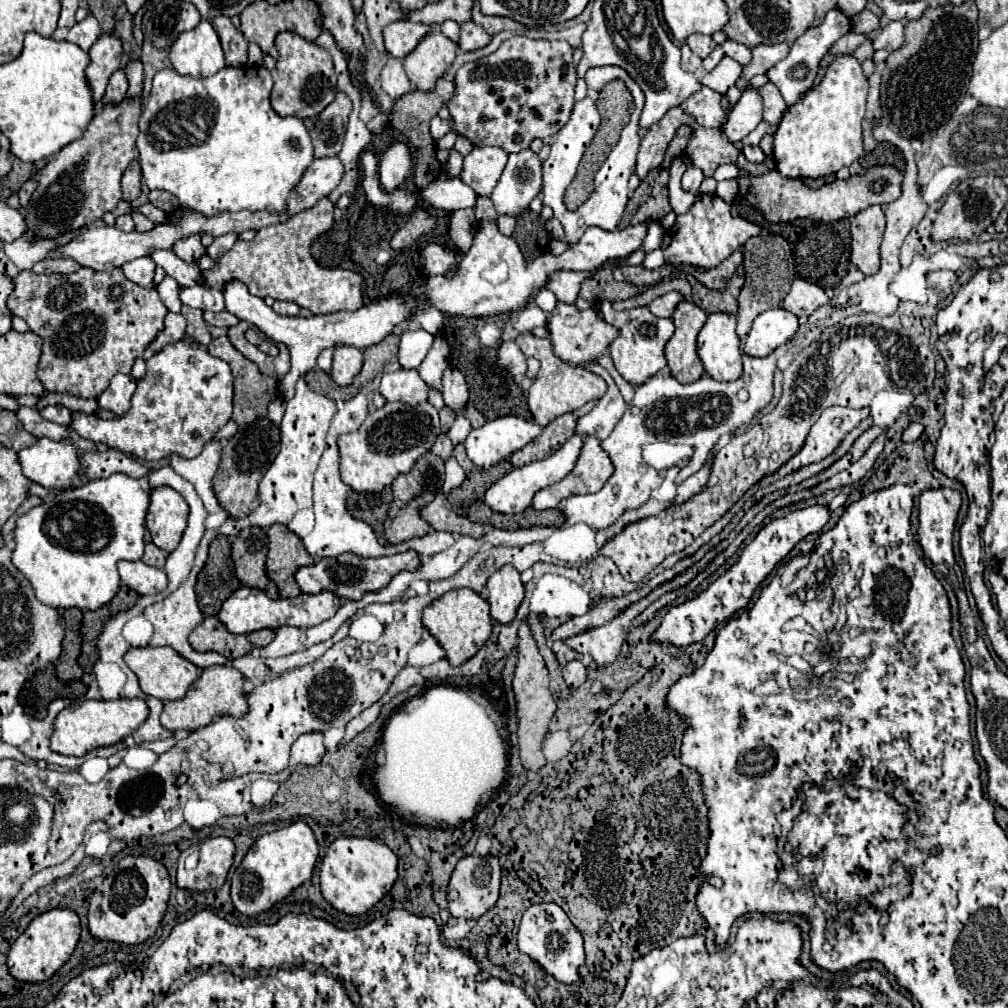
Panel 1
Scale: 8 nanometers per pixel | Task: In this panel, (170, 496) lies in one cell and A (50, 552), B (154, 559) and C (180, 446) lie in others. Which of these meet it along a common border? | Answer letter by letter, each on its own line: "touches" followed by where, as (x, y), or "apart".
A: touches (147, 509)
B: touches (159, 547)
C: apart

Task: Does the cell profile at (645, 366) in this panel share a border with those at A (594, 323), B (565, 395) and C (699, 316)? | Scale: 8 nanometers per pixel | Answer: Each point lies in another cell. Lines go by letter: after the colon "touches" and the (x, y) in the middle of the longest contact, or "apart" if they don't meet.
A: touches (615, 328)
B: apart
C: touches (668, 340)

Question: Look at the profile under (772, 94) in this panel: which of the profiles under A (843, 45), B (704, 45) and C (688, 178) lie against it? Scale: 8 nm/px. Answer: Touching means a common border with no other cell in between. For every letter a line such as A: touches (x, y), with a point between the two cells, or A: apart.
A: apart
B: apart
C: apart

